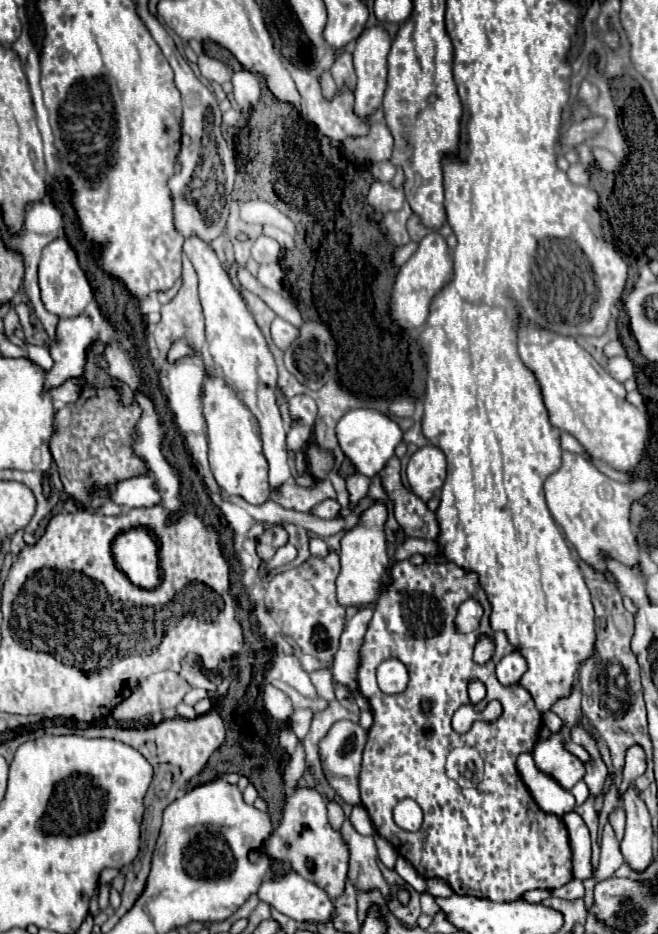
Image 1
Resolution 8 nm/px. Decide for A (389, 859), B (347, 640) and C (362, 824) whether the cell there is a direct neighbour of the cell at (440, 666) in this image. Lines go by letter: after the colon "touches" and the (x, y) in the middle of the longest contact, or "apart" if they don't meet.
A: touches (387, 841)
B: touches (360, 646)
C: touches (369, 816)

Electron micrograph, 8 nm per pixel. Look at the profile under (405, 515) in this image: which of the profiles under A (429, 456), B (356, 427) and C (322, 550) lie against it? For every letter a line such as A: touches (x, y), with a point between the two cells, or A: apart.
A: touches (417, 496)
B: touches (385, 466)
C: apart

